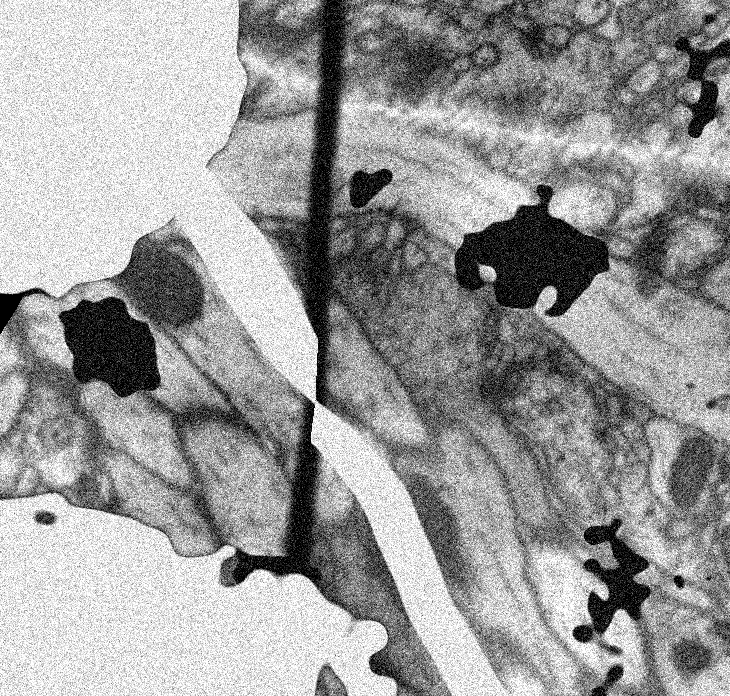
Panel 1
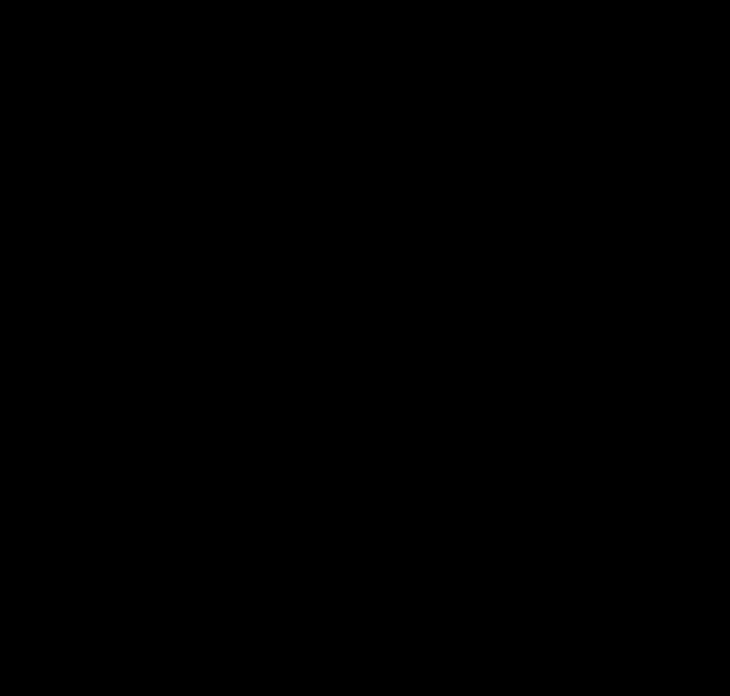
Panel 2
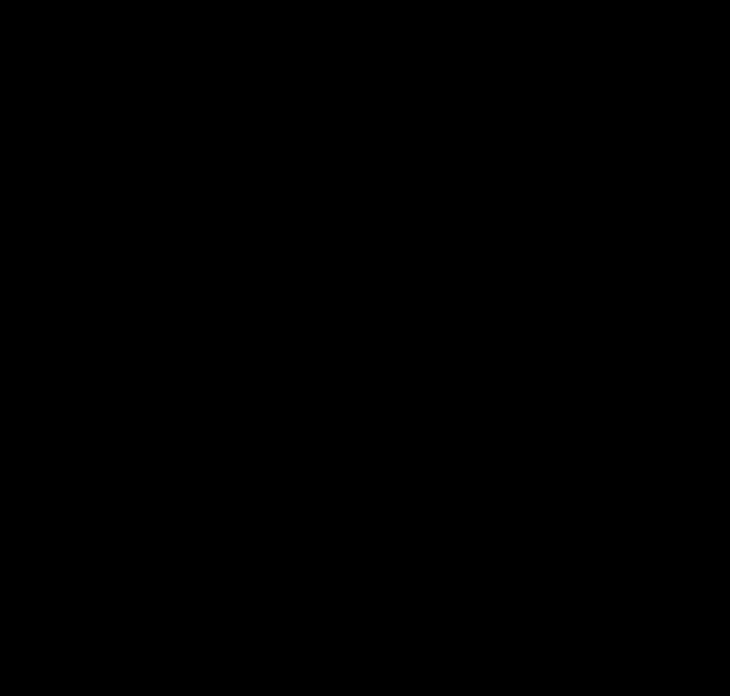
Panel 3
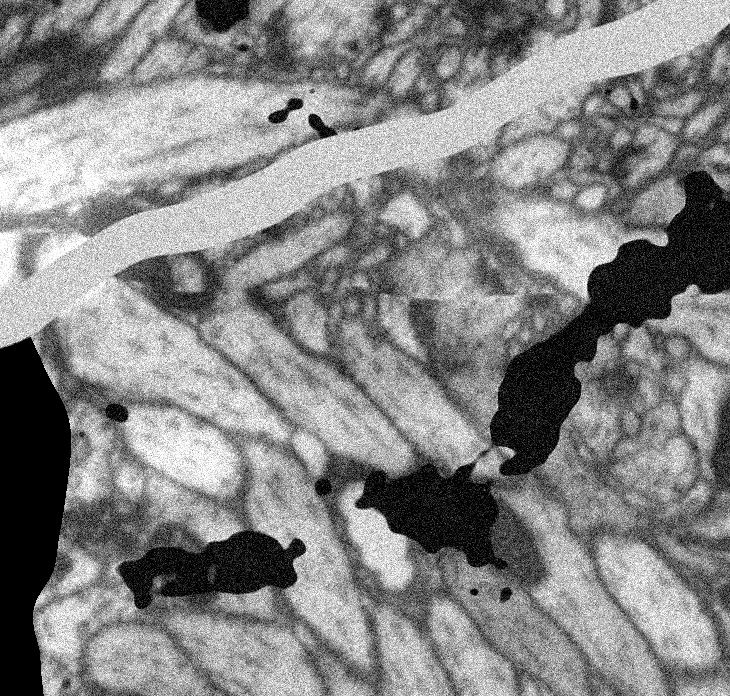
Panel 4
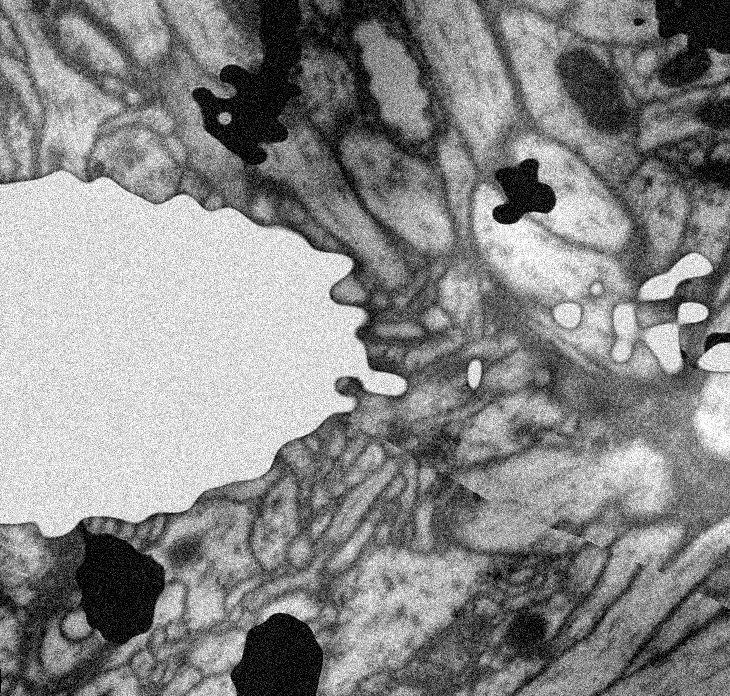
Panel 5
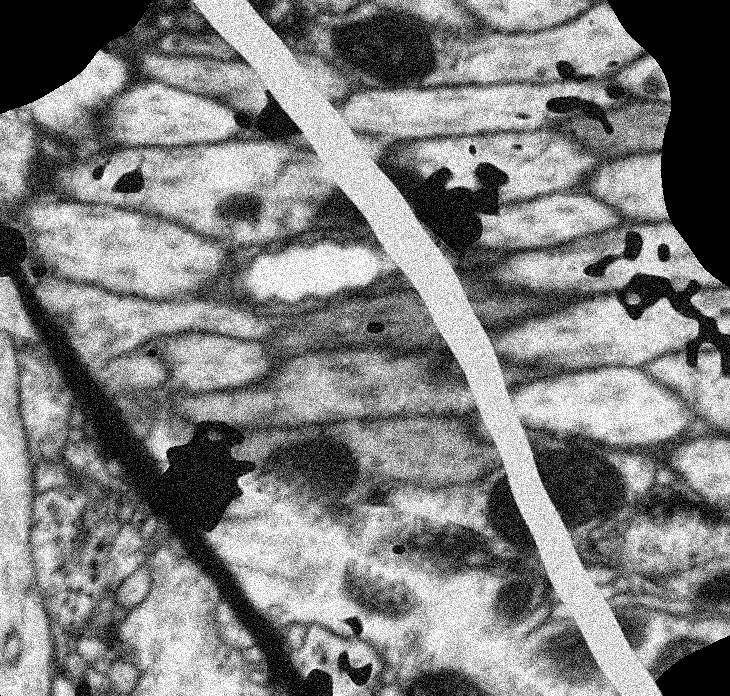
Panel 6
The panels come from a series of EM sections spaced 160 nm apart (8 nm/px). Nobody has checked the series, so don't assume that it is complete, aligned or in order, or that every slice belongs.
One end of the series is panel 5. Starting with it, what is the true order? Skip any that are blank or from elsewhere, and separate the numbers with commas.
5, 4, 1, 6

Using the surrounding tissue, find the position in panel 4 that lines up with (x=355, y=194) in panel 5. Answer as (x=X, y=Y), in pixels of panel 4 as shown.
(x=428, y=458)

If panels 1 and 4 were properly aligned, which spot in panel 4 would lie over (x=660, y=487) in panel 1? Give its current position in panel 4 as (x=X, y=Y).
(x=698, y=430)

